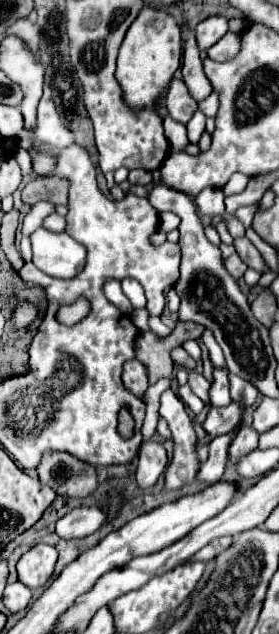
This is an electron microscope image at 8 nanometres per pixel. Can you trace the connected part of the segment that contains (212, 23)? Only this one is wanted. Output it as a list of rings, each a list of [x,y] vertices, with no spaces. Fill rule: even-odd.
[[[211,16],[211,18],[203,20],[203,22],[199,22],[195,32],[197,32],[199,50],[209,50],[219,38],[225,36],[225,32],[227,32],[227,18]]]

